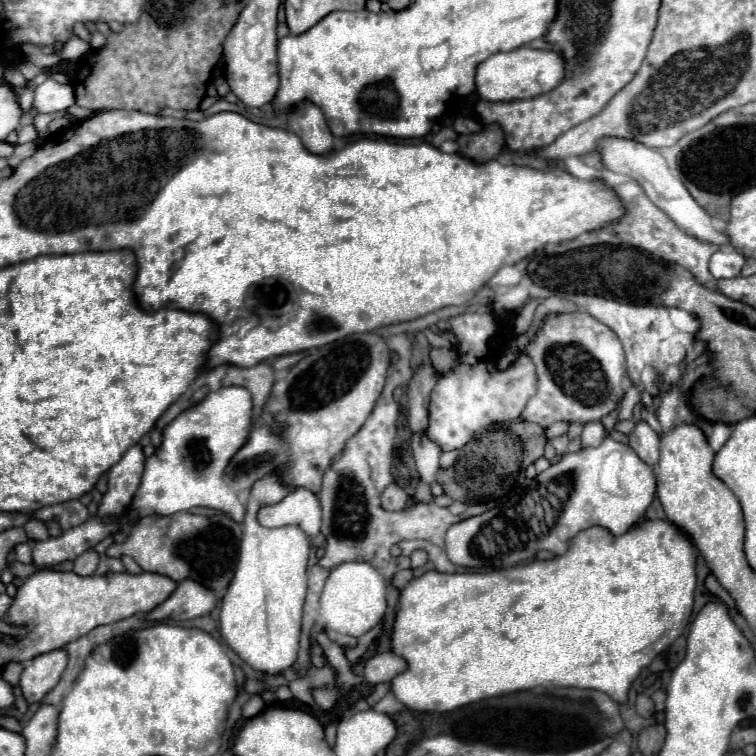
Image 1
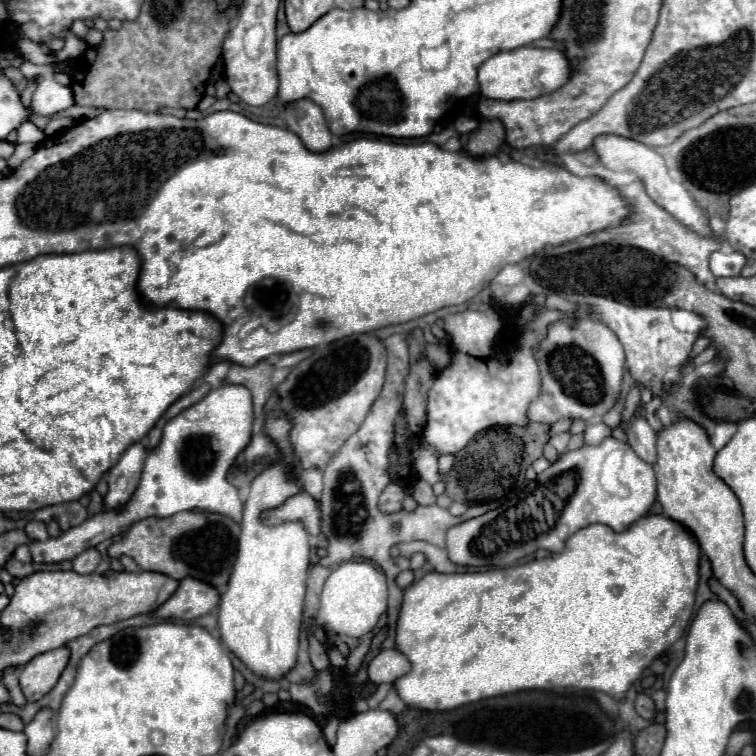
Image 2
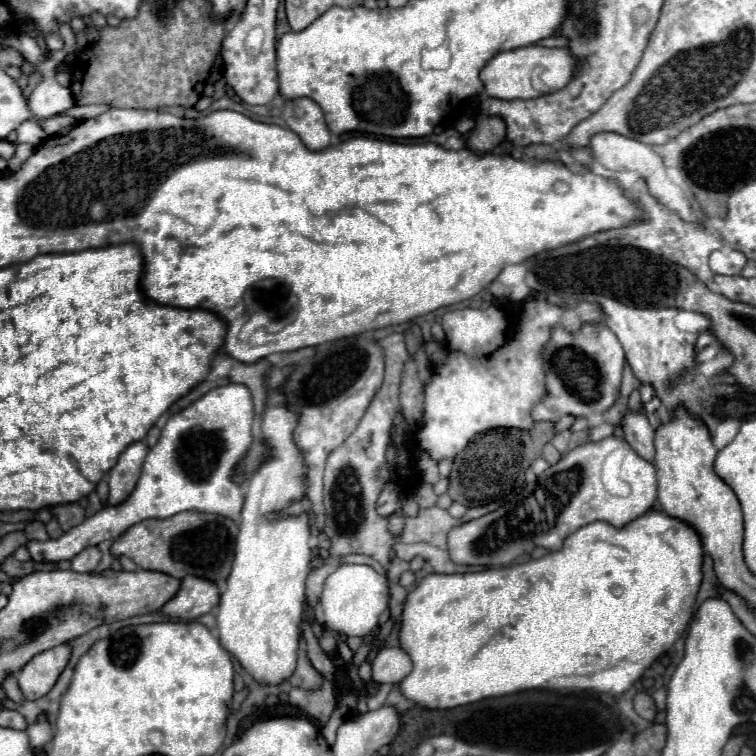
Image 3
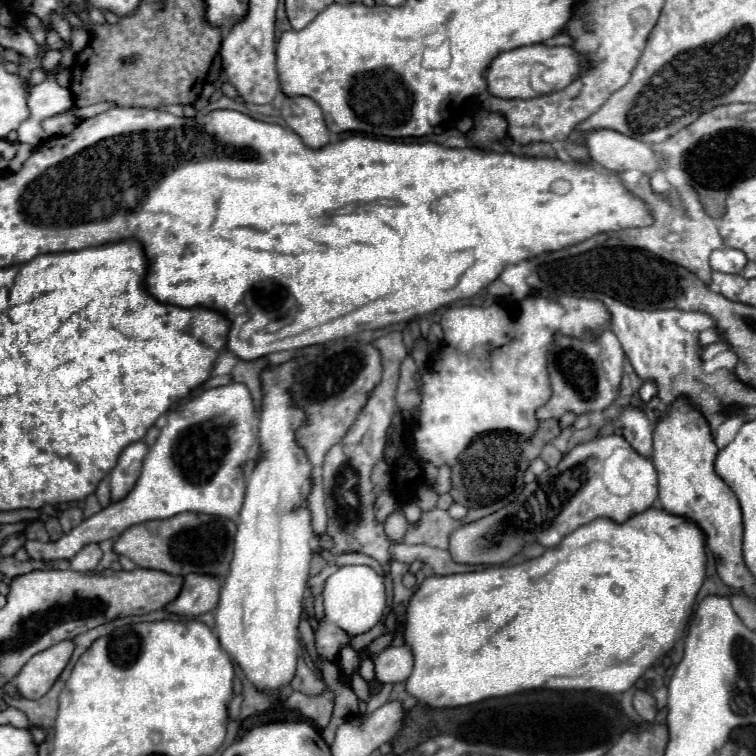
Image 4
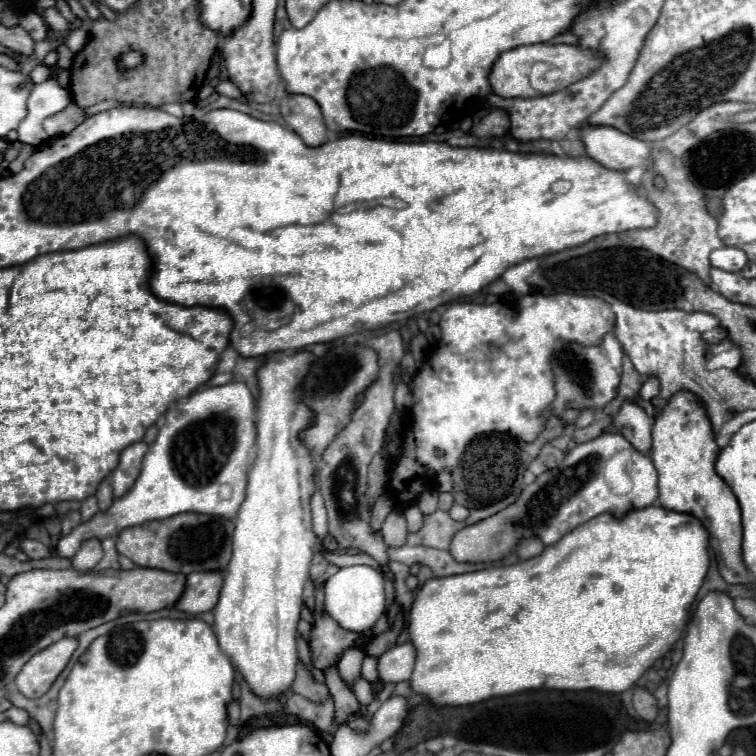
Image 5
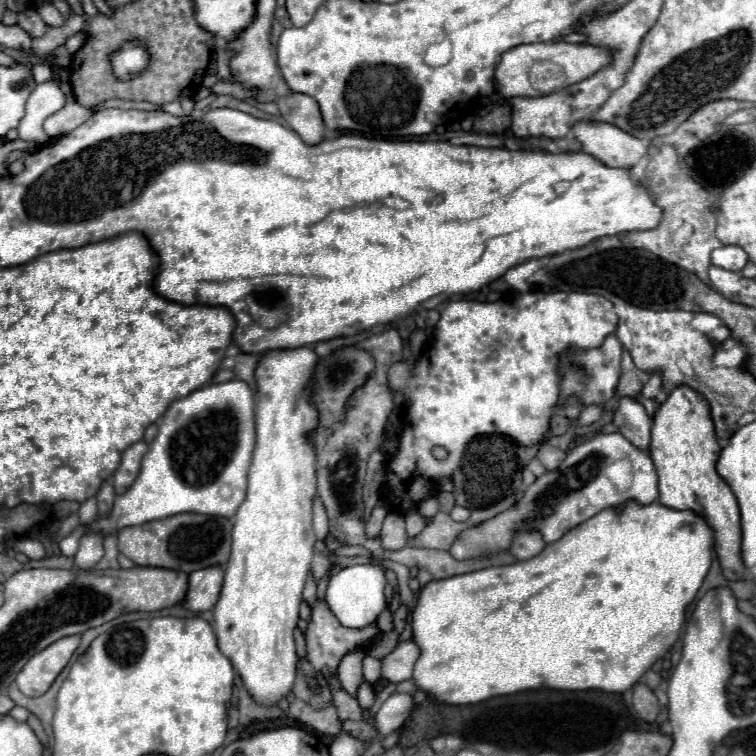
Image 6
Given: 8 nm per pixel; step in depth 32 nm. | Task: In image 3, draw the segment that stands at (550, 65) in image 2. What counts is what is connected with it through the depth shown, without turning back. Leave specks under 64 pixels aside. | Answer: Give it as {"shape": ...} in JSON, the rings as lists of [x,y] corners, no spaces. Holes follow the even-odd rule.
{"shape":[[[524,46],[512,52],[500,52],[486,66],[480,78],[488,96],[514,100],[514,98],[538,98],[538,96],[562,89],[572,80],[576,72],[576,58],[568,48],[544,48],[544,46]]]}

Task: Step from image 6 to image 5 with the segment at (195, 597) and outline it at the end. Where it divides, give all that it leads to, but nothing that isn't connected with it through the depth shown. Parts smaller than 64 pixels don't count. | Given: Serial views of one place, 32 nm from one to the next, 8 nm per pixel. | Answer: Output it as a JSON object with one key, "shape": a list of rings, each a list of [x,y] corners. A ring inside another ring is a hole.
{"shape":[[[208,570],[208,572],[192,572],[188,574],[186,590],[178,600],[178,608],[188,614],[202,614],[216,606],[222,588],[222,572]]]}

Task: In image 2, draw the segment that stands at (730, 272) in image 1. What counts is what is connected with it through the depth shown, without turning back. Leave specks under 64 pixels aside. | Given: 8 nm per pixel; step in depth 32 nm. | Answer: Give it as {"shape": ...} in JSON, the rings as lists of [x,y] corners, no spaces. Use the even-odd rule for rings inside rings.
{"shape":[[[714,252],[710,256],[710,270],[714,276],[740,276],[740,270],[744,268],[746,258],[740,252]]]}

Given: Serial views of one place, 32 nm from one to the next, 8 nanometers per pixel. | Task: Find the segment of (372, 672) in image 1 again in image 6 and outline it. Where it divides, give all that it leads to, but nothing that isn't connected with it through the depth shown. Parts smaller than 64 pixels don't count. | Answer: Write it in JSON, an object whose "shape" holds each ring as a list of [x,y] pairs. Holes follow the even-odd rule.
{"shape":[[[414,640],[408,642],[400,642],[396,646],[396,650],[392,654],[388,654],[382,660],[382,678],[386,678],[388,682],[402,682],[402,680],[410,680],[410,656],[412,656],[412,666],[420,656],[420,648],[416,646]]]}

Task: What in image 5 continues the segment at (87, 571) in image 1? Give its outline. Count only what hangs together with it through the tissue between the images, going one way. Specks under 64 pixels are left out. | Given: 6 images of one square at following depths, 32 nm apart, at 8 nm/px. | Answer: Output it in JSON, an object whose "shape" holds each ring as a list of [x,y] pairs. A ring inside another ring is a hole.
{"shape":[[[90,538],[90,540],[84,540],[80,550],[76,552],[76,556],[72,558],[72,566],[76,570],[92,570],[102,558],[102,546],[100,546],[100,540],[98,538]]]}

